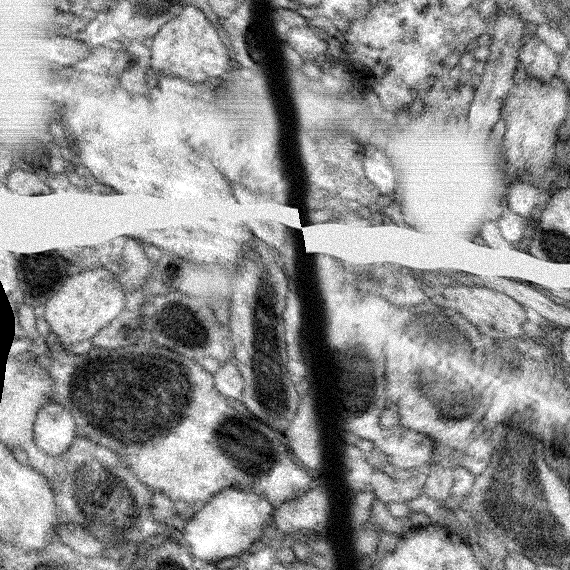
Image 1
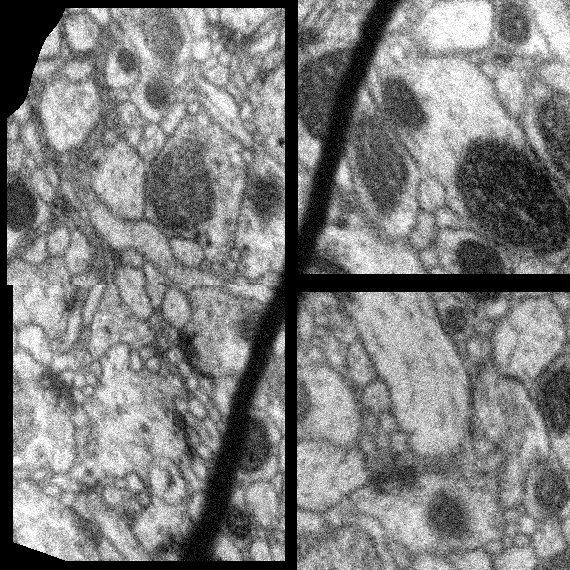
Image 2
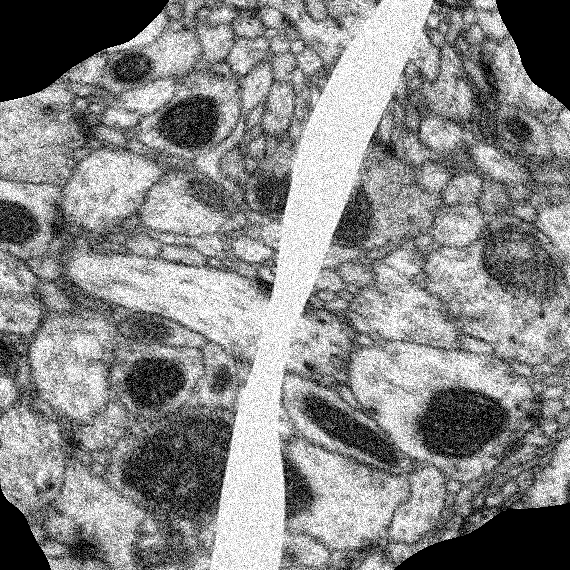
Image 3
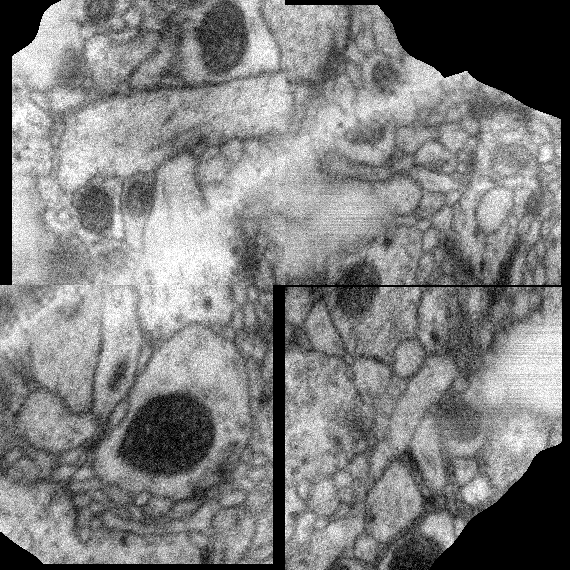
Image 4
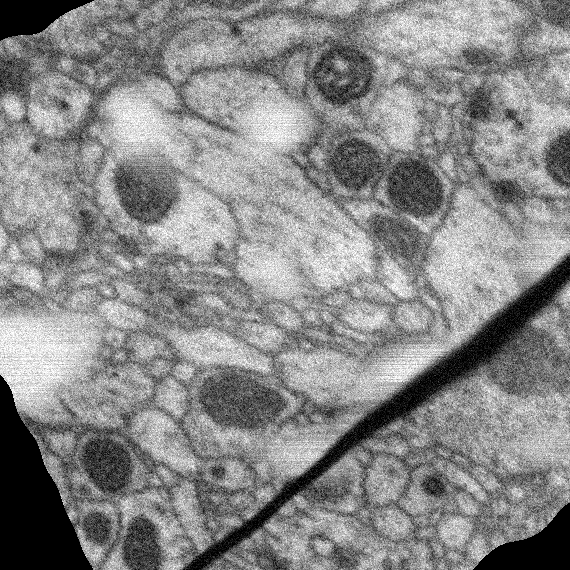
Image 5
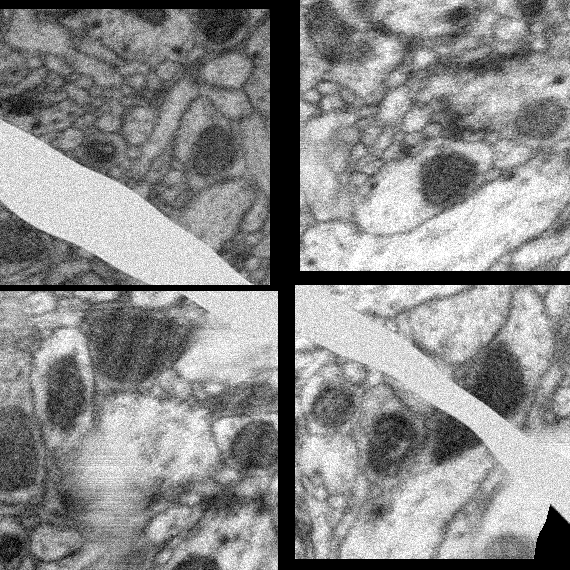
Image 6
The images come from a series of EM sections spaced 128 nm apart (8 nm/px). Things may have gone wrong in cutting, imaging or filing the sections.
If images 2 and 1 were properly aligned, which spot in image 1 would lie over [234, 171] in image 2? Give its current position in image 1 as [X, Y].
[400, 393]

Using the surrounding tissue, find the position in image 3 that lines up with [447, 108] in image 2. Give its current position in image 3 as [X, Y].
[329, 505]

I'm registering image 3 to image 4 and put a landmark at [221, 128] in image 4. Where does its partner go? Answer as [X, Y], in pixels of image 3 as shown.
[112, 241]

